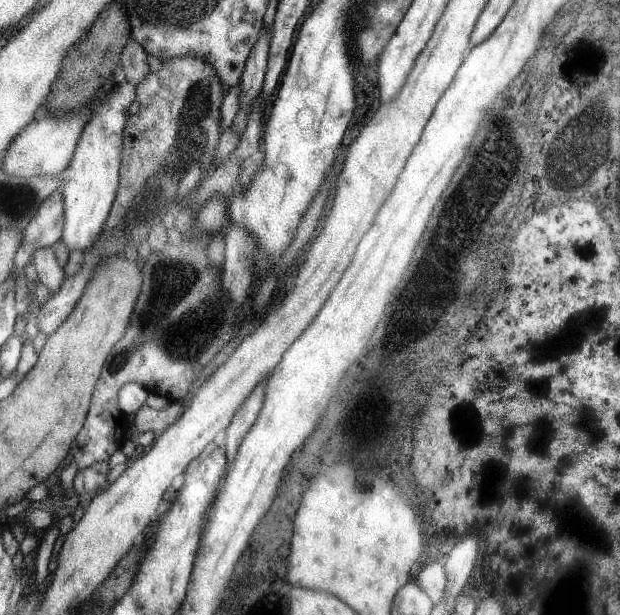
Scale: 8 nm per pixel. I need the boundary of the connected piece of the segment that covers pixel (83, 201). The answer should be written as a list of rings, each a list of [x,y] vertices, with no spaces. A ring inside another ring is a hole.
[[[131,82],[120,84],[106,104],[93,108],[92,120],[84,128],[69,166],[59,175],[64,204],[64,225],[61,241],[70,253],[86,252],[98,240],[102,225],[114,207],[119,189],[123,153],[123,131],[128,106],[136,100],[137,92]]]

